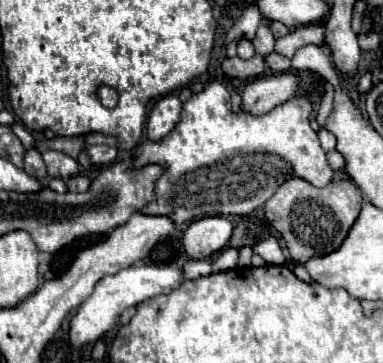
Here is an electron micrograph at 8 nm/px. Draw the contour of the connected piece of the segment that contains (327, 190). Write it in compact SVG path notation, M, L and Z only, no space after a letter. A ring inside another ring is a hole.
M293 177L279 185L275 195L265 203L265 217L285 239L291 259L305 263L309 257L321 257L341 245L361 211L361 203L361 191L353 181L331 181L319 189L301 177Z

